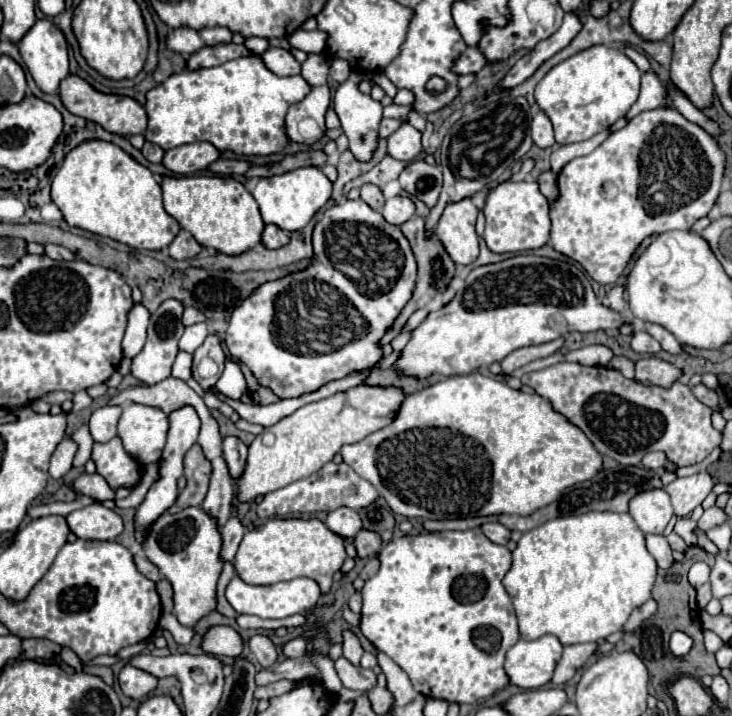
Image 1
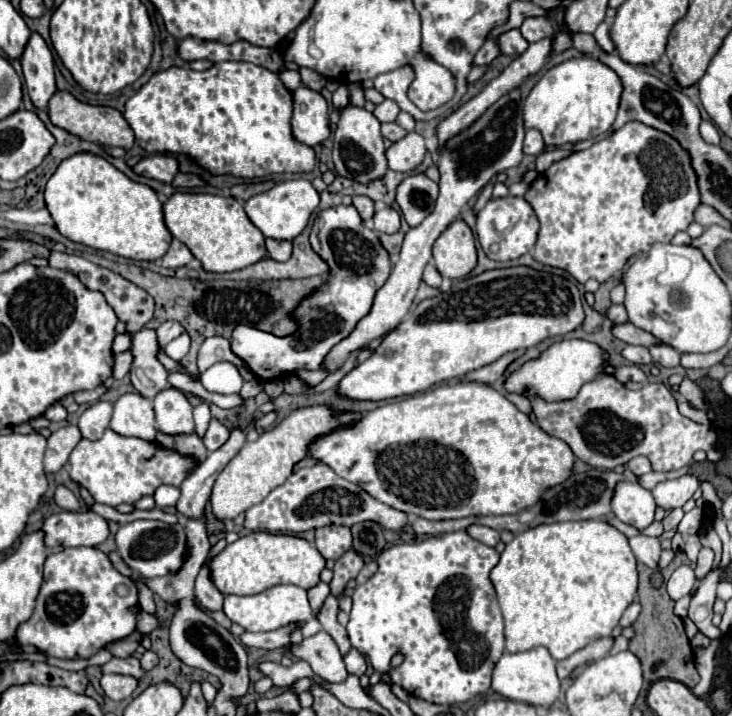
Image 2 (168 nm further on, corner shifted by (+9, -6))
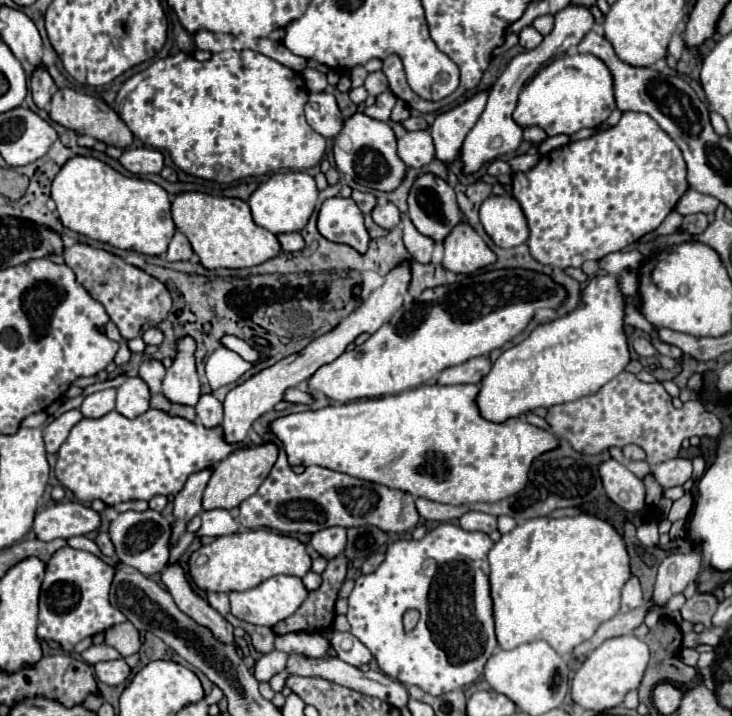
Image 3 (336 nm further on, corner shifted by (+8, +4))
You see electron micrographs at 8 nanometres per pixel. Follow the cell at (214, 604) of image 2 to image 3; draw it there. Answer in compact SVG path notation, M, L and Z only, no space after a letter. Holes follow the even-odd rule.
M207 591L207 601L213 609L217 609L223 617L229 613L229 597L227 593L213 593L213 591Z

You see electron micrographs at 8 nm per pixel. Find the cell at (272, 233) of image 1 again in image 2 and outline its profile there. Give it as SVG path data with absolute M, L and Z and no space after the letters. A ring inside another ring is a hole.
M266 239L268 255L276 261L288 261L292 255L292 243L290 241L276 241L276 239Z

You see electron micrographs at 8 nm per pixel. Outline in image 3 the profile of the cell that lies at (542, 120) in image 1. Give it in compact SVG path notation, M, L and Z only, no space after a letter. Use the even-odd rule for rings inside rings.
M525 127L523 131L523 139L529 143L543 143L547 139L547 133L541 127Z

